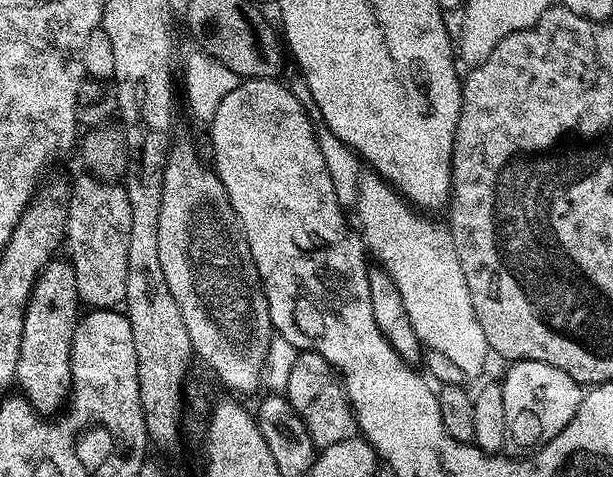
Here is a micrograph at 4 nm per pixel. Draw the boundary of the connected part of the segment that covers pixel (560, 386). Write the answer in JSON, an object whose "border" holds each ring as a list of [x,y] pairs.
{"border":[[[518,360],[507,365],[508,373],[502,379],[503,401],[506,402],[506,426],[508,427],[508,443],[514,449],[521,448],[521,453],[528,454],[533,450],[548,444],[578,414],[578,406],[582,402],[585,389],[570,374],[558,370],[554,366],[546,366],[546,362],[534,362],[533,360]]]}

